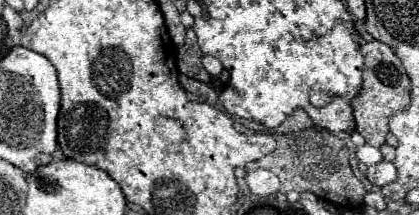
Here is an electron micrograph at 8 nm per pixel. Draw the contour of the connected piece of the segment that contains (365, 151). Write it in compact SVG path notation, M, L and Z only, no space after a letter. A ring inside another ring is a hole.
M368 143L362 145L362 147L358 147L356 157L358 157L362 163L366 163L366 165L374 165L374 163L382 161L380 149L378 149L378 147L372 147L372 145L368 145Z

